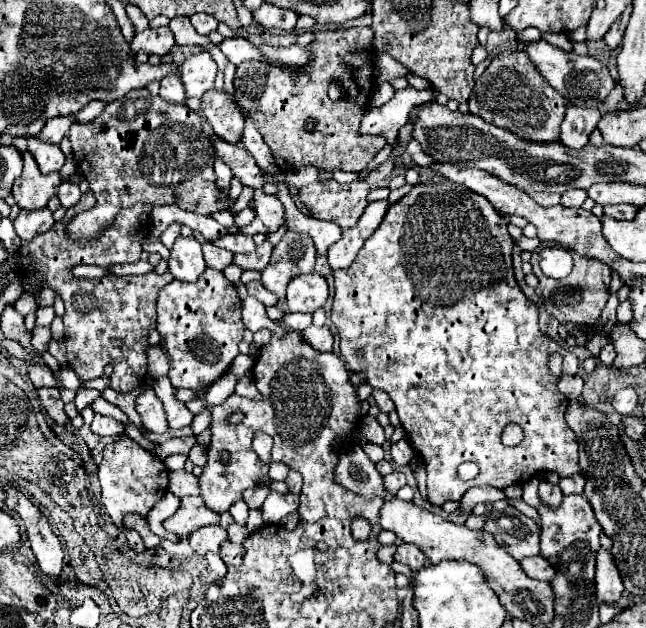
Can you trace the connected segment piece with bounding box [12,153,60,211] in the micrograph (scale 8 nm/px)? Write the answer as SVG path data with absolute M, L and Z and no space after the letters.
M24 153L24 171L14 183L12 195L16 205L24 211L44 209L50 197L58 193L58 185L60 185L58 173L42 175L40 169L36 169L36 161L32 161L32 155Z

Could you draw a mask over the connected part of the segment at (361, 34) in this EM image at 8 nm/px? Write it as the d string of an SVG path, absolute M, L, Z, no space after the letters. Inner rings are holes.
M352 27L340 31L316 31L314 35L316 41L310 45L314 61L304 67L304 73L296 81L284 69L260 61L244 61L236 67L234 99L260 131L280 169L290 165L314 165L322 171L362 171L386 145L384 137L358 133L368 95L374 87L372 29ZM356 45L366 47L366 51L358 53L354 49ZM330 83L338 83L344 89L340 101L328 97Z

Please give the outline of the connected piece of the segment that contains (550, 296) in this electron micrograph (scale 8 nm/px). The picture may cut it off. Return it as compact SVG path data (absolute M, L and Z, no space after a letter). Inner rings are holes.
M538 251L532 253L532 271L540 279L540 285L536 287L536 295L542 299L546 311L554 315L560 323L574 323L584 329L592 329L598 325L600 313L608 301L608 289L610 289L610 269L602 261L588 261L588 257L580 257L573 254L574 271L566 279L550 279L540 271L538 265Z

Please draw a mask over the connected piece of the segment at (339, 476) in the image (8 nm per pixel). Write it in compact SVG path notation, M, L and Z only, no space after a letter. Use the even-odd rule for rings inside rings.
M350 447L340 453L340 461L336 465L336 483L344 489L350 489L362 497L386 497L386 489L382 485L382 475L376 471L374 463L362 451L362 447Z

